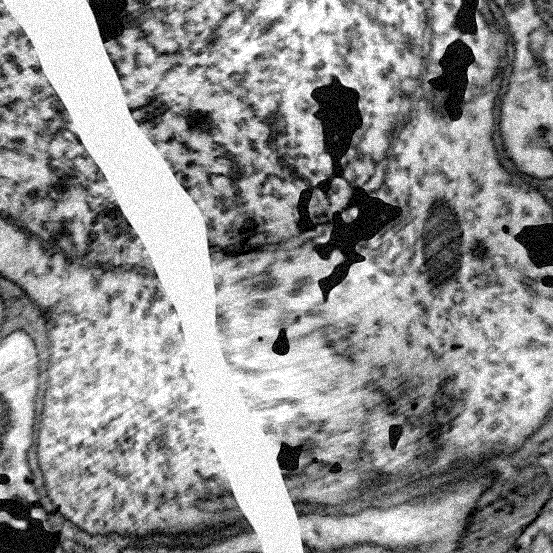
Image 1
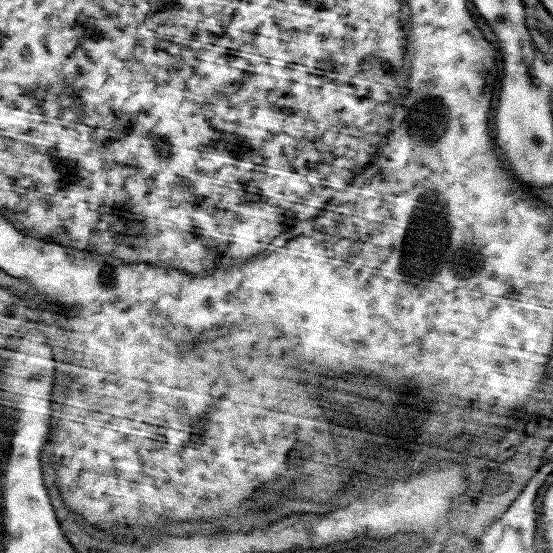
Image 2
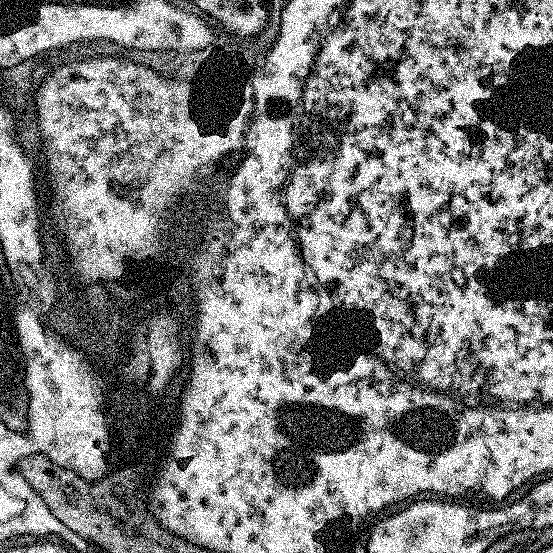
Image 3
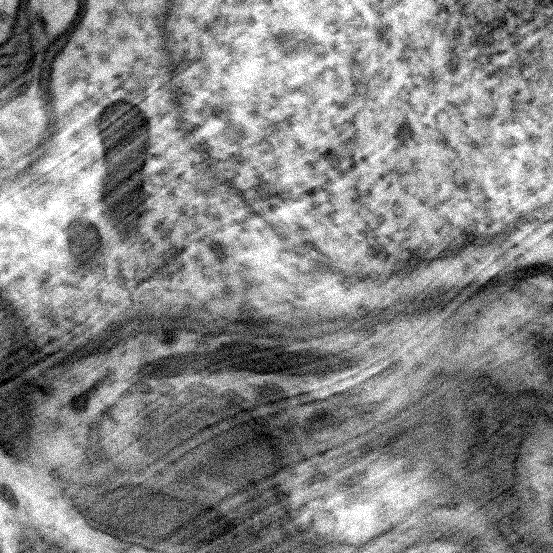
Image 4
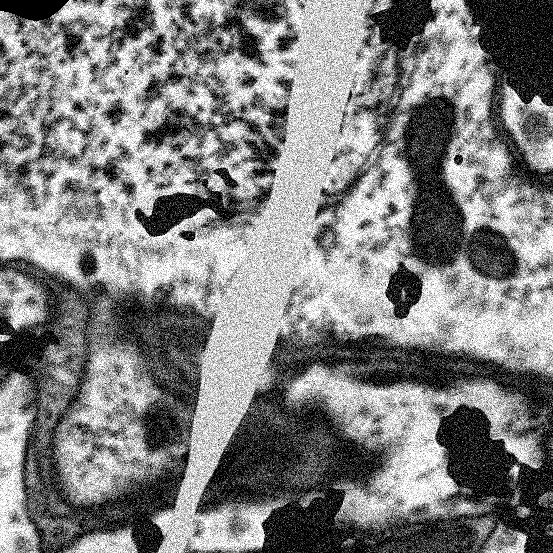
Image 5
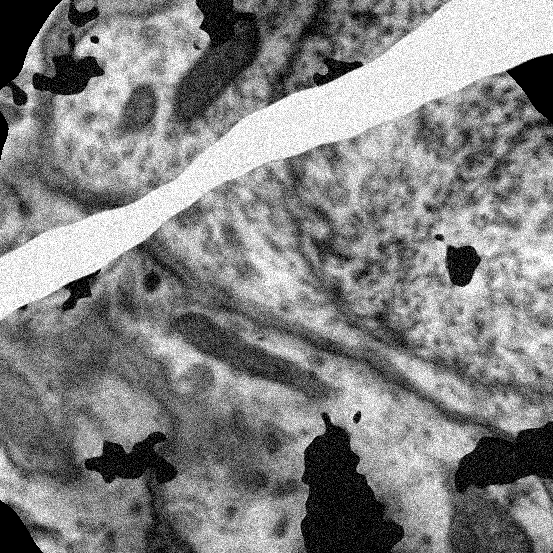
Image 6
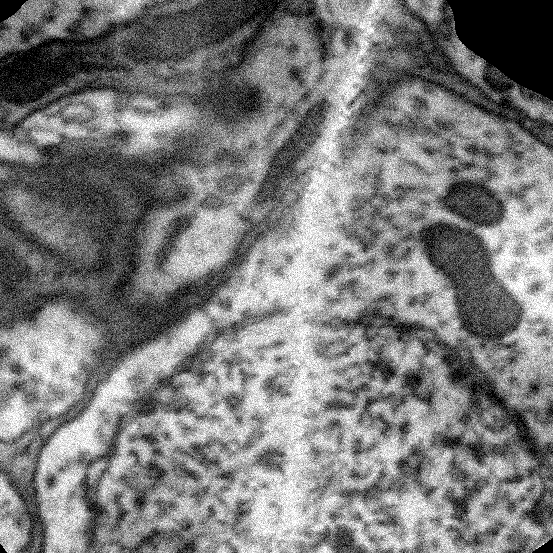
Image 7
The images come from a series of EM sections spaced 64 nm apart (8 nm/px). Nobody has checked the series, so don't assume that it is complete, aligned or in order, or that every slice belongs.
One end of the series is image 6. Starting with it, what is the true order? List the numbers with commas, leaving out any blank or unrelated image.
6, 4, 7, 5, 3, 2, 1

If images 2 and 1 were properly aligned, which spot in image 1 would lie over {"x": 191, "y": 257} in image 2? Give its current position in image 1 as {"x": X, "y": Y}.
{"x": 225, "y": 227}

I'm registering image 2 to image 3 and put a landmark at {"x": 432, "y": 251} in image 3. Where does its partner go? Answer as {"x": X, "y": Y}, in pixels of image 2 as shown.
{"x": 249, "y": 121}

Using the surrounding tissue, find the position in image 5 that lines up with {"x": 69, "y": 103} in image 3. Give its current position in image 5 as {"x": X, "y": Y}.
{"x": 87, "y": 484}

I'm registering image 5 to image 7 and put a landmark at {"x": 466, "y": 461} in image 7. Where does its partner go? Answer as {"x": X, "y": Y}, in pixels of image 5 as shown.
{"x": 279, "y": 28}

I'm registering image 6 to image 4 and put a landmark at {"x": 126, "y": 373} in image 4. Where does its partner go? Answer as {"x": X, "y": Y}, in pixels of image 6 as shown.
{"x": 101, "y": 288}

